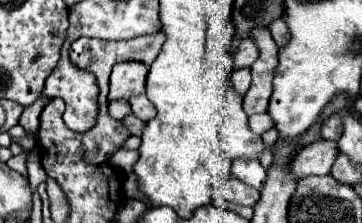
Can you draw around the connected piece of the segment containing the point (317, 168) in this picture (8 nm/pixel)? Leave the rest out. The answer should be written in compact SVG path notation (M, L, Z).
M318 140L318 142L298 150L294 160L290 162L290 172L296 178L330 174L330 168L336 160L336 154L338 154L338 142Z

